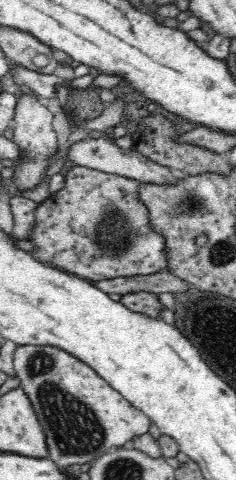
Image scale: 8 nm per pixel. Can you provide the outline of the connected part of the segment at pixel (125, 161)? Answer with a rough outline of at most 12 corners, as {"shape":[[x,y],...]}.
{"shape":[[104,138],[68,149],[76,166],[140,183],[173,182],[172,169]]}

